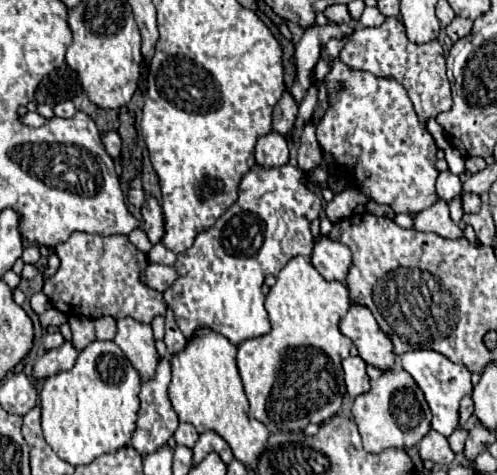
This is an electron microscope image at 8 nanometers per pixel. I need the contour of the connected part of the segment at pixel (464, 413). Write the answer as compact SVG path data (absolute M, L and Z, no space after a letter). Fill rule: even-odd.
M465 396L459 406L459 426L465 426L465 422L469 420L471 414L473 414L473 400L471 400L471 396Z

